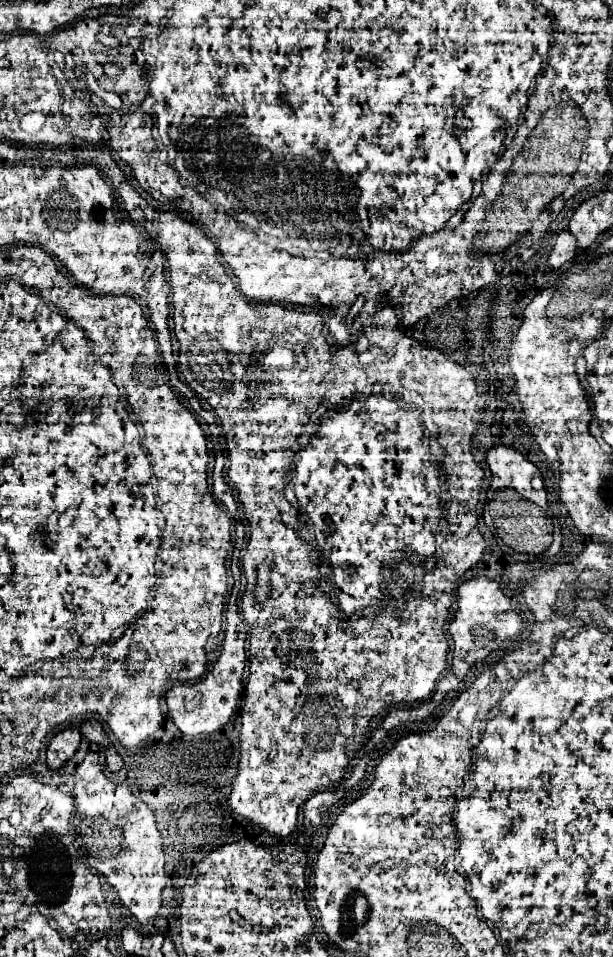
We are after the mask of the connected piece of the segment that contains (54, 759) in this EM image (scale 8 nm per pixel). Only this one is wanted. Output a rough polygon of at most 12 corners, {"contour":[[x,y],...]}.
{"contour":[[76,727],[56,733],[48,745],[48,767],[60,769],[78,751]]}

